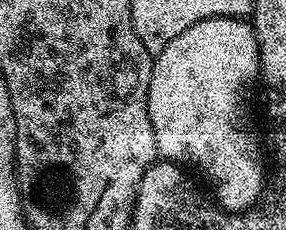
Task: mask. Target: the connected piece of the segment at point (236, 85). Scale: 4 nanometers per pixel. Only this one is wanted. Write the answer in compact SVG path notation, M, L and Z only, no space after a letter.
M208 18L206 21L191 26L186 32L176 36L166 48L160 50L155 55L152 63L150 88L148 89L148 111L150 112L150 120L154 128L154 140L156 141L159 157L169 162L183 164L188 168L193 166L194 169L201 170L208 177L209 184L212 185L213 192L211 191L211 193L214 195L216 205L220 209L229 212L243 212L253 209L261 201L262 195L265 193L264 162L260 159L260 142L254 135L244 134L244 97L248 94L248 85L254 80L257 81L259 73L260 45L256 39L253 23L238 18Z

